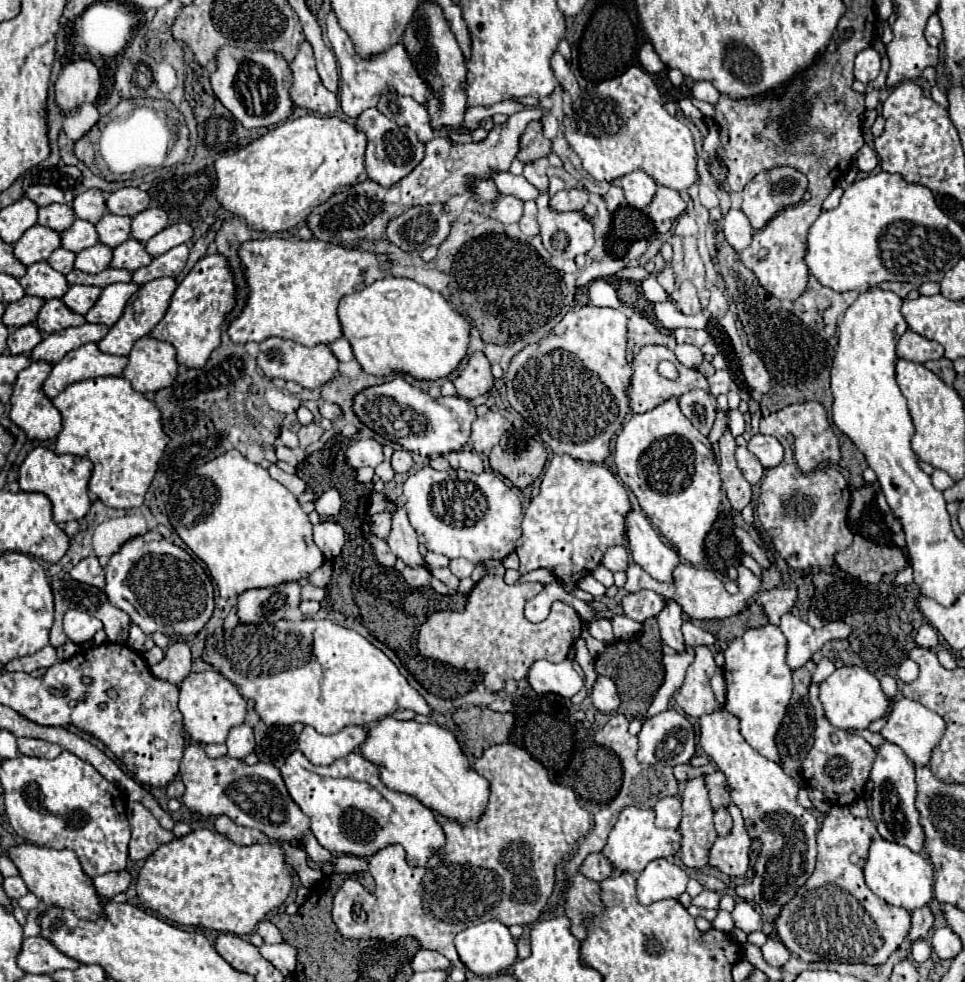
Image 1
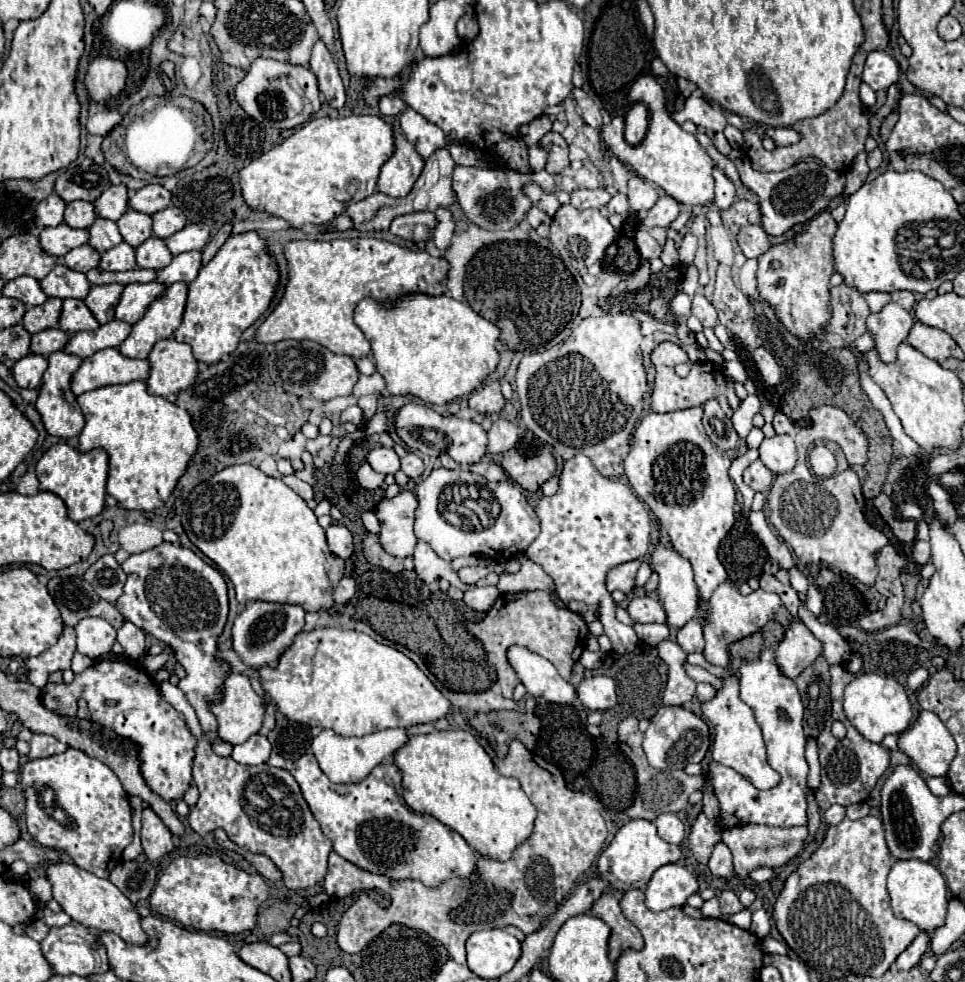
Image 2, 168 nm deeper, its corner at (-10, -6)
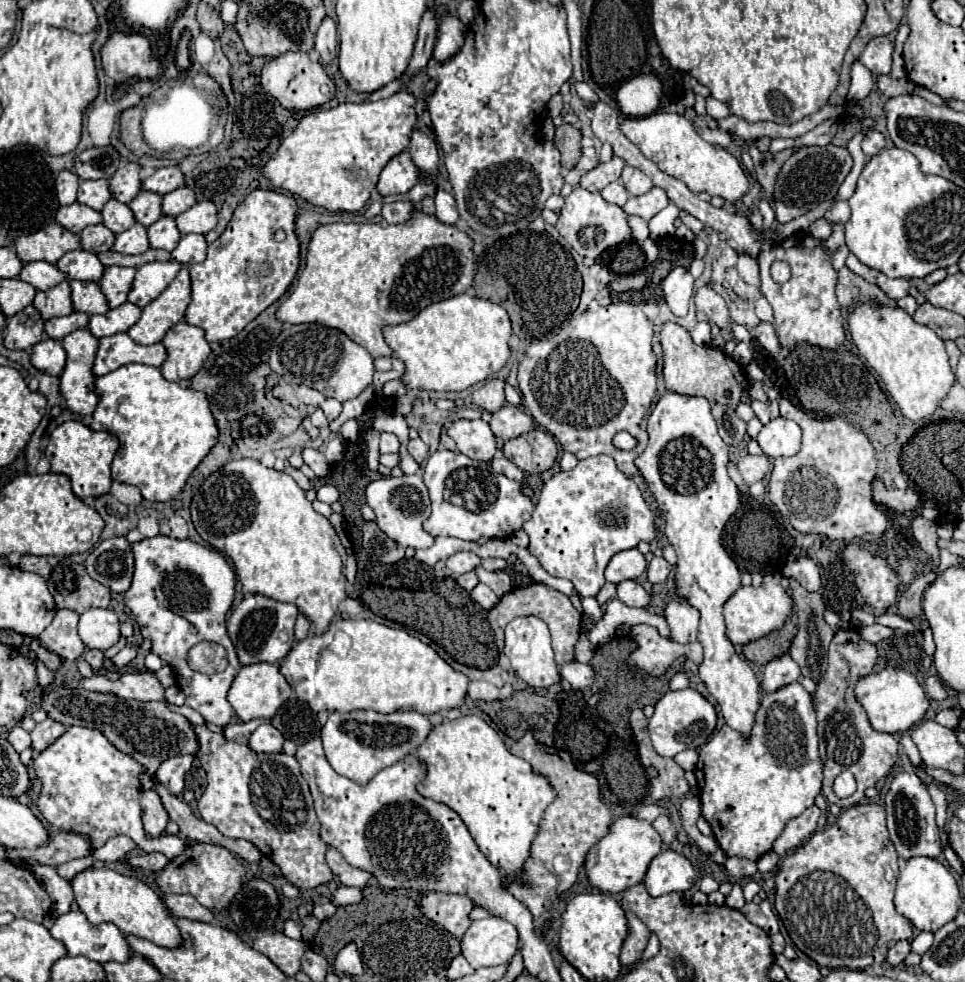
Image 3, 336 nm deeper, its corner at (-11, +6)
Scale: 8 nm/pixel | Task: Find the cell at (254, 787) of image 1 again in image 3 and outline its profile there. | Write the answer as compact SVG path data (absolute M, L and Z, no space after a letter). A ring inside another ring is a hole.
M195 726L199 738L197 758L201 760L203 770L207 772L207 790L199 800L201 818L213 824L227 838L243 838L255 844L271 862L275 862L283 876L301 890L311 890L333 880L333 872L325 862L327 846L319 836L319 820L315 816L313 798L305 778L299 772L299 764L293 756L285 752L279 754L257 754L245 744L229 742L221 732L213 732L207 726Z

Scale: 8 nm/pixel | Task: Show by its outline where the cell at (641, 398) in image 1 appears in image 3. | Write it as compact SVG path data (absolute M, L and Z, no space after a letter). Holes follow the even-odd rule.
M663 324L661 330L661 346L663 346L663 356L665 356L665 366L663 366L663 378L665 378L665 388L677 394L687 394L687 396L703 396L711 402L721 402L729 408L737 408L741 402L741 392L745 386L749 386L747 378L741 376L741 366L735 364L725 352L713 348L713 346L697 346L691 340L691 334L679 326L679 324ZM725 390L731 390L731 398L725 396Z

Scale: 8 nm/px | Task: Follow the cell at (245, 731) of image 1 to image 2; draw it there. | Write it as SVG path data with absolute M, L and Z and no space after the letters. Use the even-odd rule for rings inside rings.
M262 734L250 736L244 744L236 744L232 752L232 760L238 764L262 764L270 756L270 742Z

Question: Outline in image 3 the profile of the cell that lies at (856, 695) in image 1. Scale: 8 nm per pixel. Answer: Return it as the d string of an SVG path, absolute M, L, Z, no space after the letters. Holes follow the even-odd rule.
M885 668L883 672L873 672L861 678L855 686L855 696L863 704L869 722L877 732L887 732L887 734L907 732L915 724L919 724L929 712L929 696L925 688L919 684L919 680L913 674L901 668Z

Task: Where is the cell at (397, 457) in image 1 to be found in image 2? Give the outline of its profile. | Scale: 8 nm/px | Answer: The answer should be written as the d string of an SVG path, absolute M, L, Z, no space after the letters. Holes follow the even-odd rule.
M408 452L408 454L402 458L402 472L404 472L408 478L412 478L412 480L420 478L422 472L424 472L424 464L422 464L420 456L416 456L414 452Z

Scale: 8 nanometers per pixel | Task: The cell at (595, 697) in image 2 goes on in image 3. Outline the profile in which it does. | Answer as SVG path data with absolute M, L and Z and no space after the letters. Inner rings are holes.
M573 660L569 664L563 664L559 674L561 674L561 680L569 682L571 688L575 688L575 690L583 690L583 688L587 688L595 682L593 668L589 664L581 664L577 660Z

